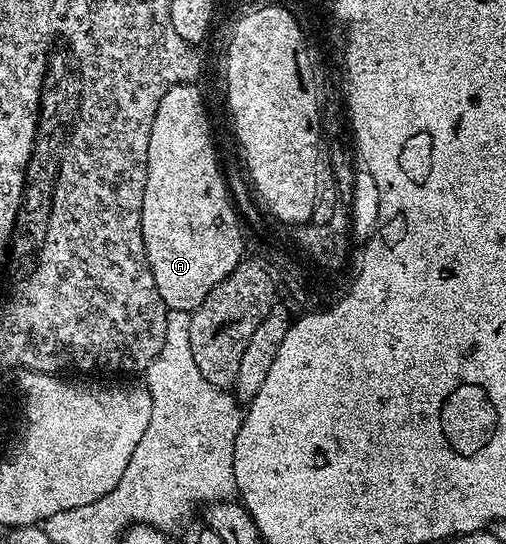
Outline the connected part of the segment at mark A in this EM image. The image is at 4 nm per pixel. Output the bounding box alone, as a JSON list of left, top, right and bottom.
[141,85,247,313]

